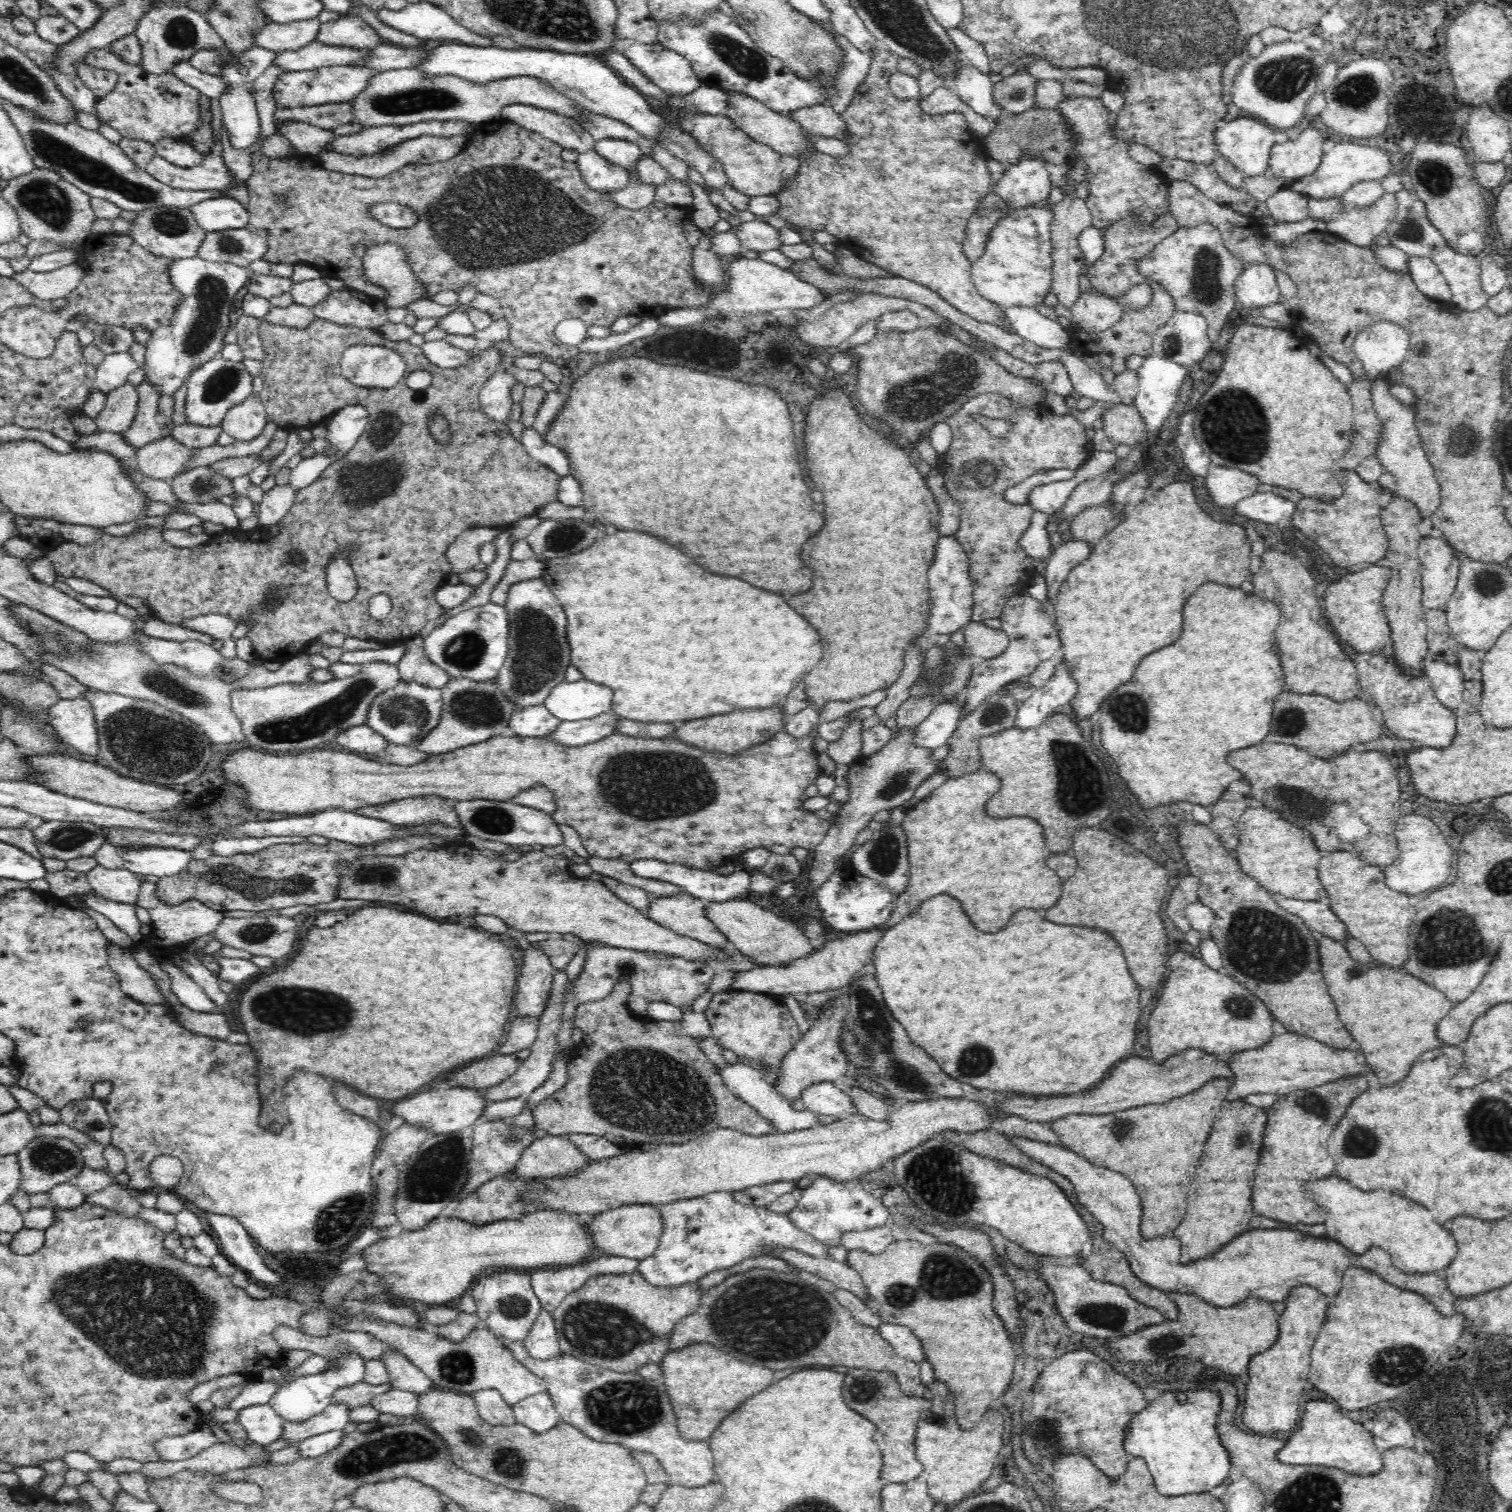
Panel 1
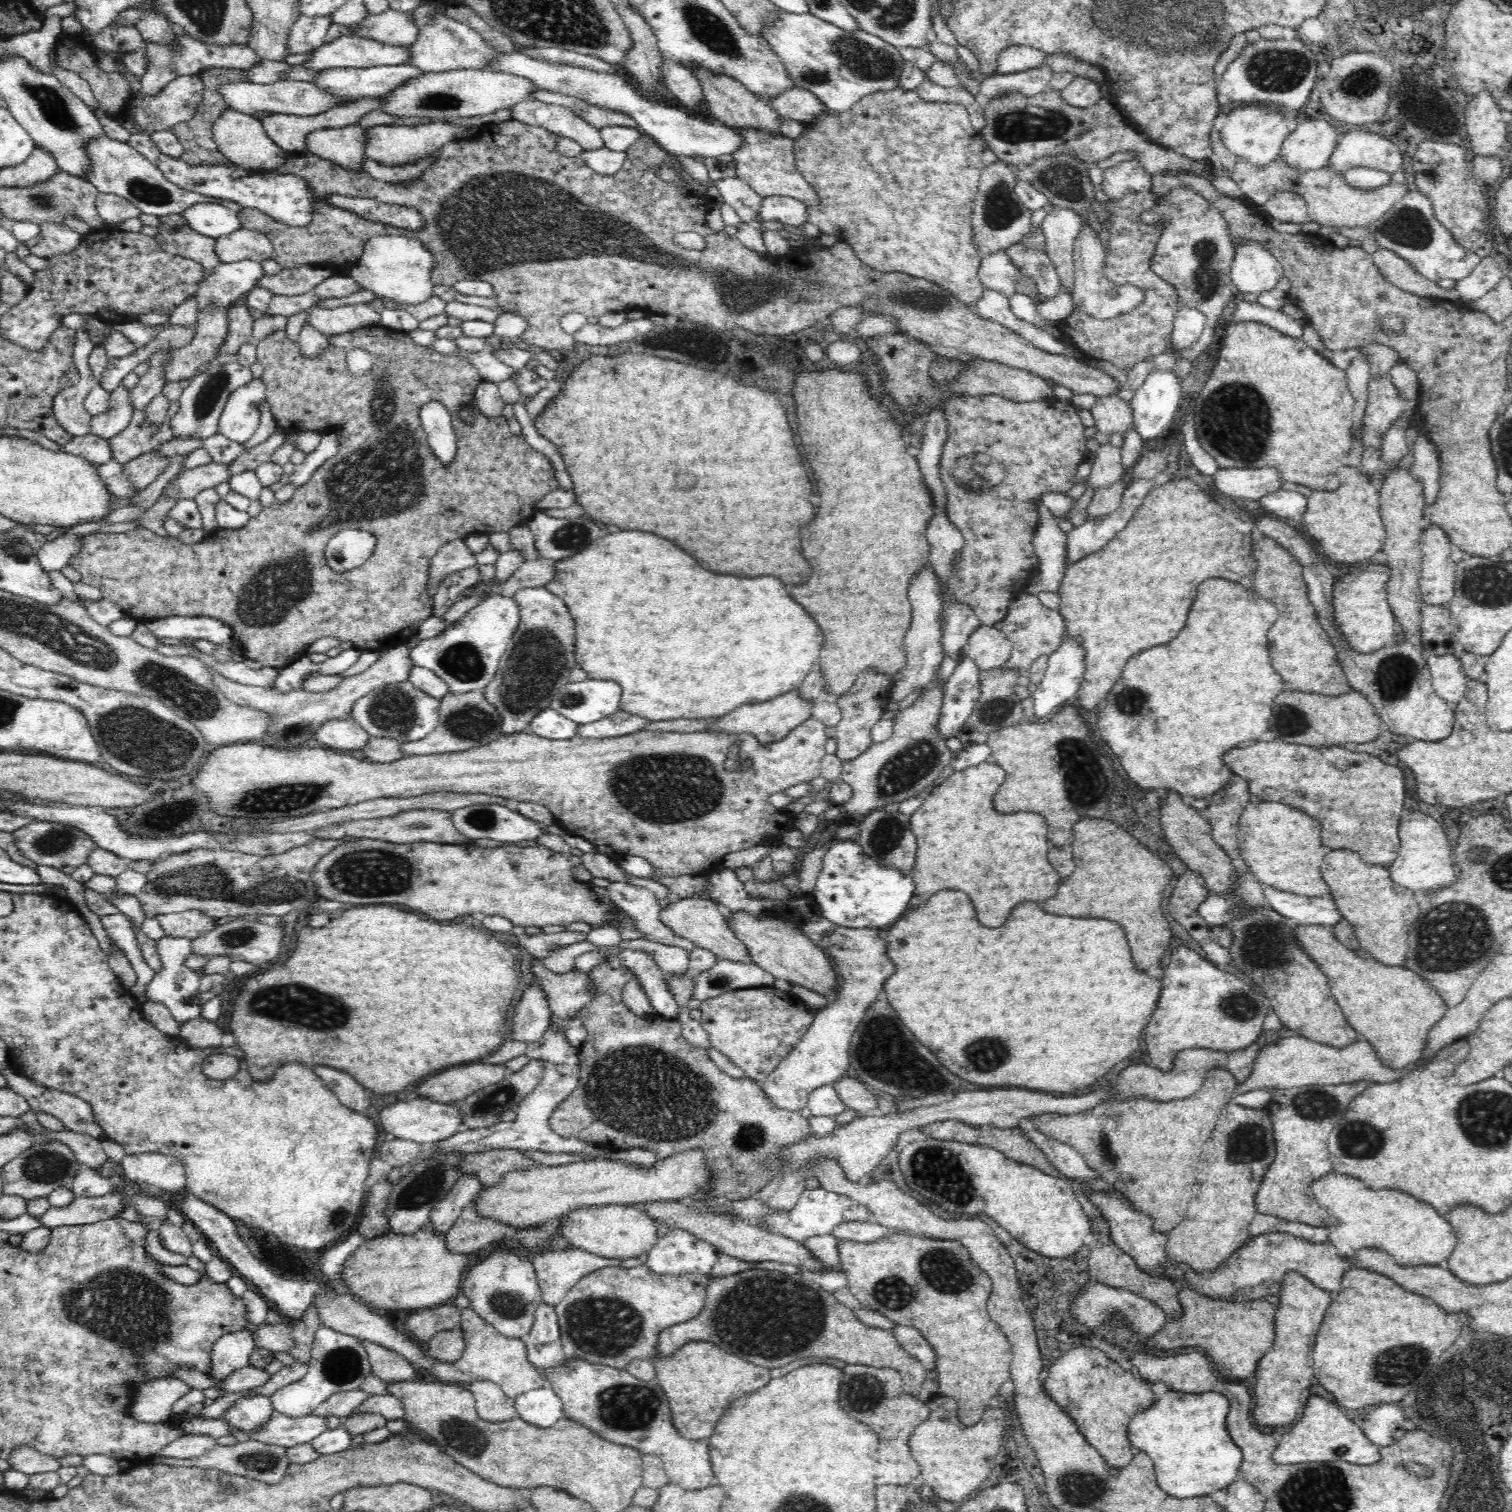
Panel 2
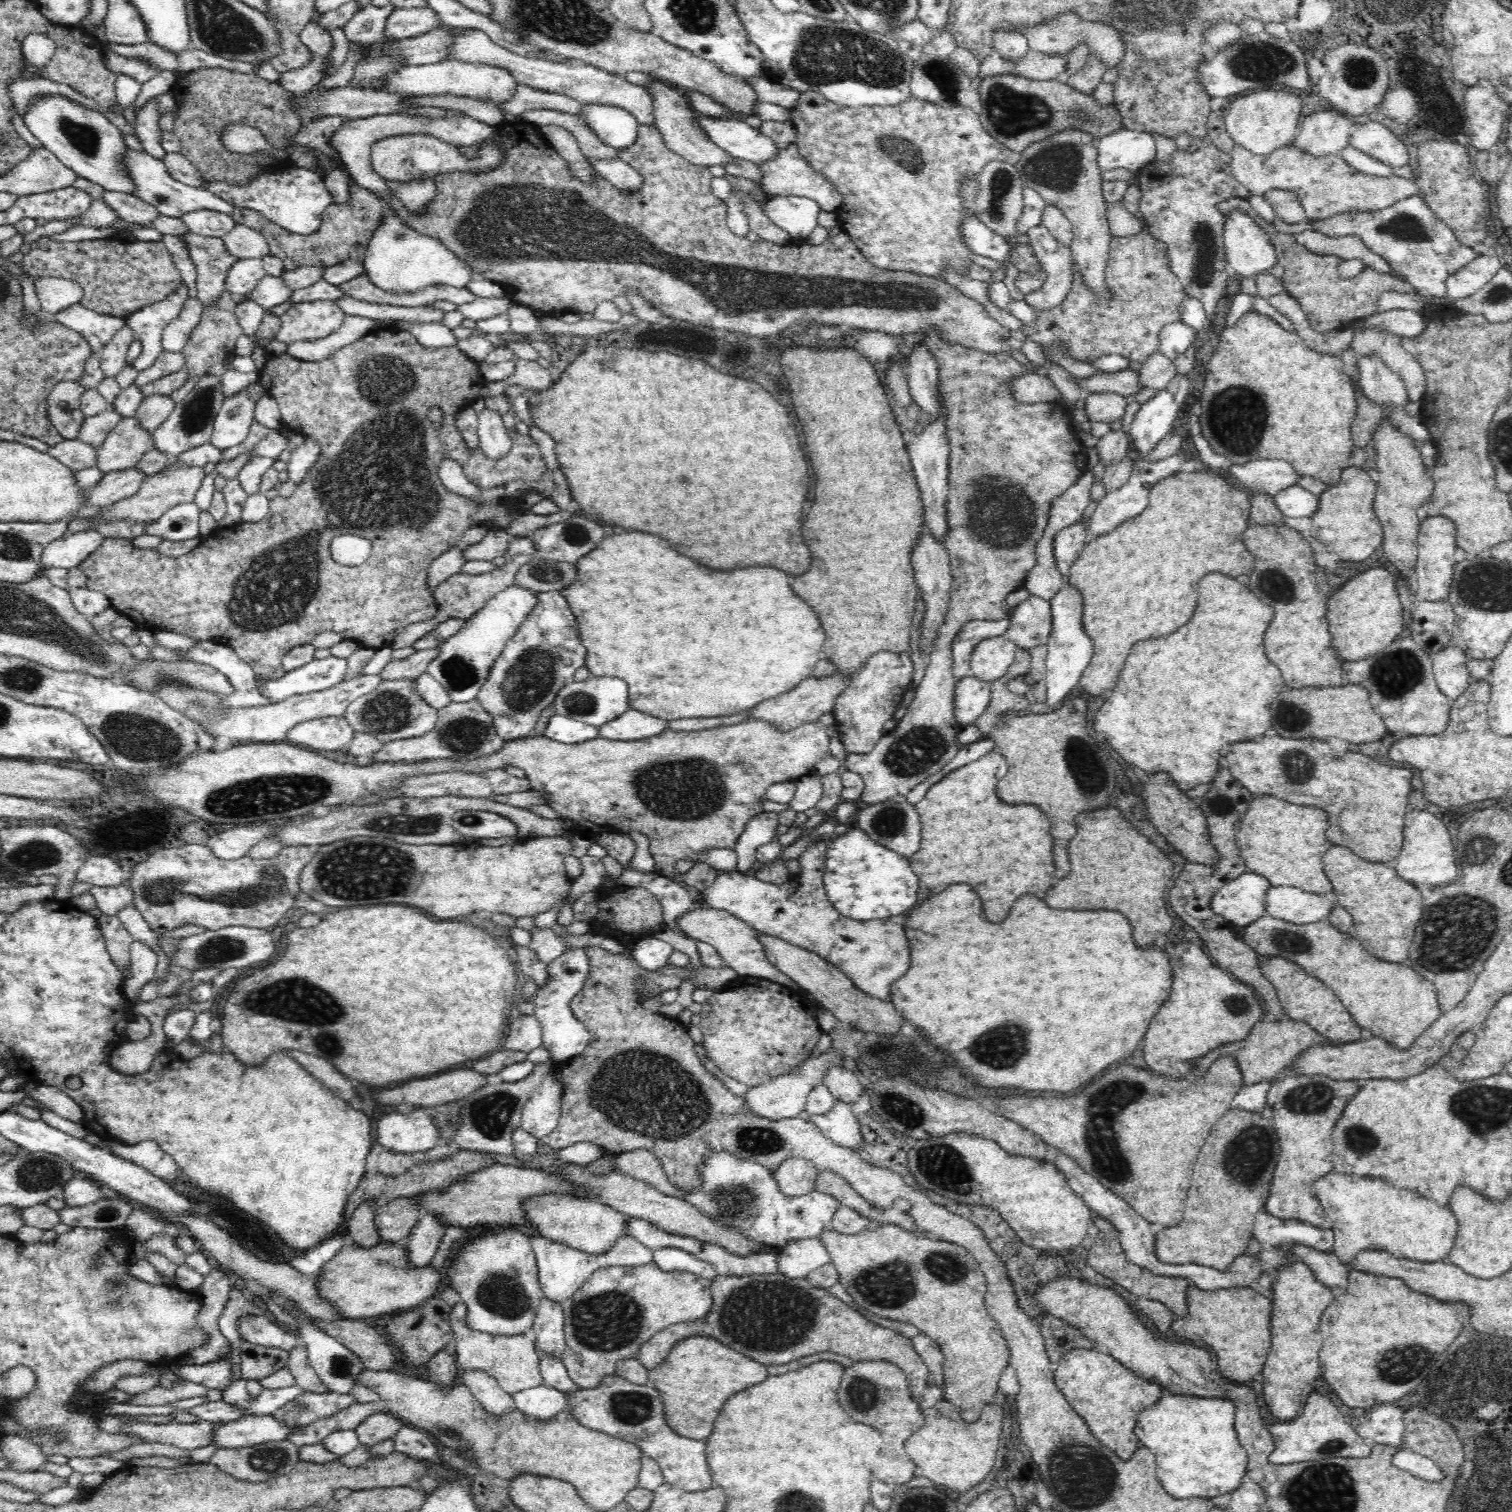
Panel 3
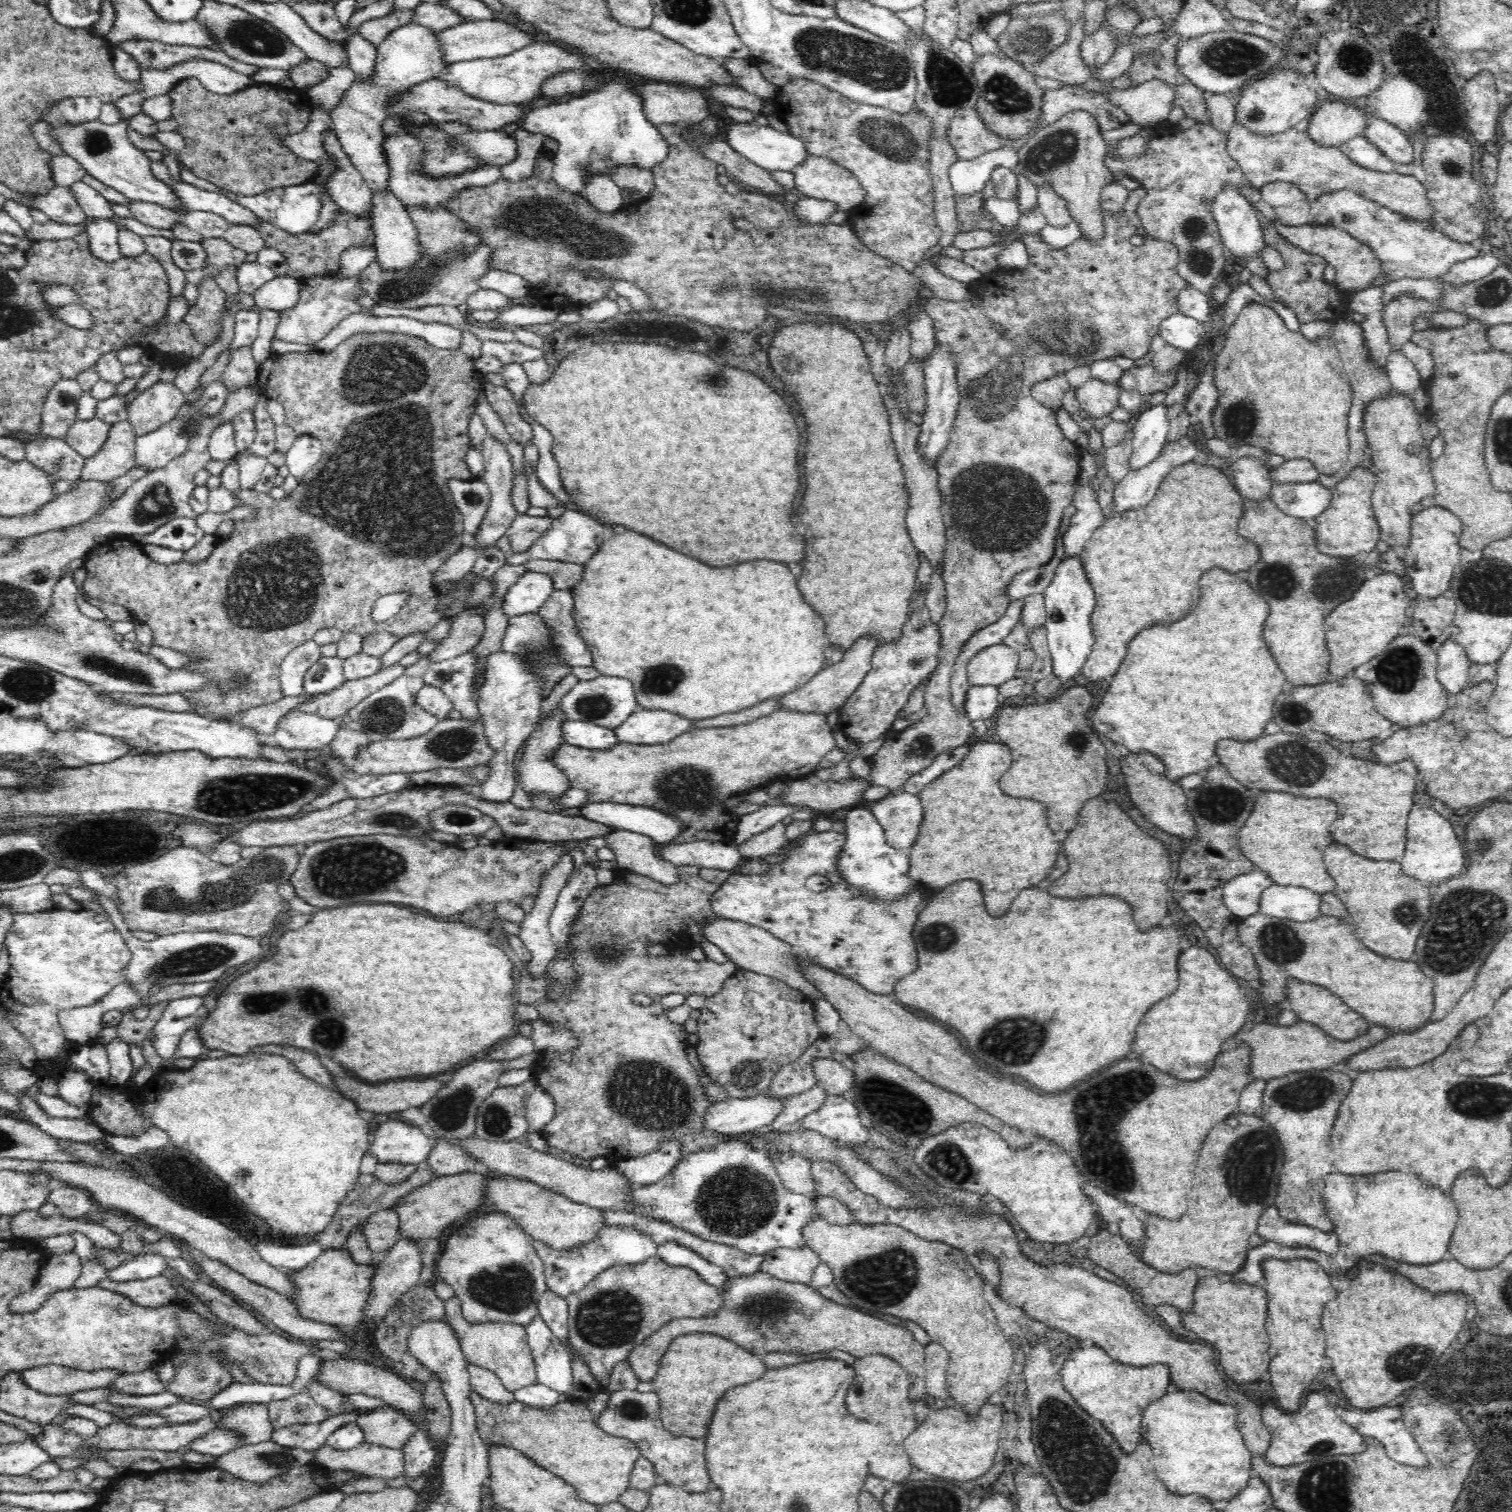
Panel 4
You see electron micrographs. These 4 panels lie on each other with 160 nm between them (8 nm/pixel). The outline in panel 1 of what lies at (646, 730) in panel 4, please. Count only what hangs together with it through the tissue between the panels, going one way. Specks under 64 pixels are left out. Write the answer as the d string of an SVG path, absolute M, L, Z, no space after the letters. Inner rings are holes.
M610 712L585 721L560 721L560 724L545 736L545 739L564 746L584 746L609 737L615 732L618 719L621 717Z

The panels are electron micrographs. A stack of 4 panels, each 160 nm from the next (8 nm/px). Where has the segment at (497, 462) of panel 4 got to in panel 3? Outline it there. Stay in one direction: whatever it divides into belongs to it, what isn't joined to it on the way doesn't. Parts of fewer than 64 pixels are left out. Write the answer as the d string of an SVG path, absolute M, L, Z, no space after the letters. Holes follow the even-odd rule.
M488 408L479 414L478 435L483 458L498 462L512 449L511 439L504 427L502 416Z

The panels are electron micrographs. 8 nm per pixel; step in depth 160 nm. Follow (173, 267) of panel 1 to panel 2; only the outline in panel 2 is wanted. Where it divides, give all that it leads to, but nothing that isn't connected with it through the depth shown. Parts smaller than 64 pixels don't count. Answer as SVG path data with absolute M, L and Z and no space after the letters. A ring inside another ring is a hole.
M260 262L220 263L200 281L195 292L198 312L210 302L221 308L230 308L239 296L250 292L264 276L265 270ZM160 349L148 357L150 368L139 377L135 388L130 390L130 399L135 410L145 410L166 386L164 364L172 358L172 352L174 349Z

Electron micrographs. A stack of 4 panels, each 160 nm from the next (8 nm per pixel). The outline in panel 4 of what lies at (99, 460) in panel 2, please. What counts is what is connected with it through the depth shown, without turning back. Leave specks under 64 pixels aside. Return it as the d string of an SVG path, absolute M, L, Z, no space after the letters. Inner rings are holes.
M45 437L26 443L26 458L39 470L44 470L54 482L81 478L85 461L64 439Z

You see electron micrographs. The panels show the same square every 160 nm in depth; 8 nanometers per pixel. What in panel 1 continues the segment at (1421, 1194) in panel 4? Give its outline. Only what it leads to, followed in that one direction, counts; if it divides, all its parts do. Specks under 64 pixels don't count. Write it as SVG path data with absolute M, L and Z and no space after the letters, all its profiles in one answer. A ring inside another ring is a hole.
M1322 1177L1318 1182L1310 1184L1312 1198L1318 1202L1320 1208L1328 1210L1328 1220L1325 1222L1325 1237L1339 1242L1353 1253L1364 1254L1372 1247L1380 1247L1390 1253L1394 1266L1404 1274L1432 1274L1445 1270L1457 1255L1457 1242L1451 1233L1442 1226L1438 1226L1424 1206L1410 1202L1408 1198L1402 1198L1398 1194L1390 1194L1386 1190L1374 1190L1374 1192L1362 1192L1354 1186L1350 1186L1342 1178Z

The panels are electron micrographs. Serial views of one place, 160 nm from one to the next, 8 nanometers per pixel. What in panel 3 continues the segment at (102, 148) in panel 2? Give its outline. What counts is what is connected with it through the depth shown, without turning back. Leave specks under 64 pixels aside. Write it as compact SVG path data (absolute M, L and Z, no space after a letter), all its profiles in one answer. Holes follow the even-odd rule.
M128 147L123 154L123 162L125 162L125 170L135 186L133 194L143 202L156 207L162 216L181 218L183 214L202 209L218 211L230 216L232 214L234 205L215 196L209 190L194 188L174 180L161 159L150 156L146 151L136 151Z

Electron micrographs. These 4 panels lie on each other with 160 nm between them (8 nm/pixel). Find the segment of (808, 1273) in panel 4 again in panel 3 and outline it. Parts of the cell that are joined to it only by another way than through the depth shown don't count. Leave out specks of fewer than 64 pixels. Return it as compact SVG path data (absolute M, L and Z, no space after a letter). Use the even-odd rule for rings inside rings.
M818 1237L791 1242L776 1255L778 1272L790 1278L806 1277L810 1271L831 1262L830 1253Z

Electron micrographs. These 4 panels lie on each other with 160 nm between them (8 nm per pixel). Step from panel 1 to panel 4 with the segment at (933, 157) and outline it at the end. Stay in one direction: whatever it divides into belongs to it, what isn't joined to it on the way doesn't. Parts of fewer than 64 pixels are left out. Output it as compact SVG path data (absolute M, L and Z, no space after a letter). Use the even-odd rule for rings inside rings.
M805 78L790 80L786 86L779 88L772 101L776 114L788 125L791 134L805 142L808 154L833 160L860 181L866 191L866 200L856 210L848 212L847 222L861 243L874 254L902 266L908 272L918 268L941 237L941 228L934 216L935 194L930 176L930 138L934 130L930 117L916 107L908 114L902 114L881 106L854 102L835 90ZM961 108L947 126L947 143L953 146L957 160L972 160L1002 146L1019 150L1024 140L997 136L984 125L976 108Z

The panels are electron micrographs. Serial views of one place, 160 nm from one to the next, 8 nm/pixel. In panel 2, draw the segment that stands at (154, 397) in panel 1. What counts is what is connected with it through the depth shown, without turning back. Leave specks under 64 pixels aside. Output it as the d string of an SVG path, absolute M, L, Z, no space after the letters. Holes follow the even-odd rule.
M179 401L169 402L168 416L162 425L150 422L144 409L135 410L130 425L114 439L109 440L113 460L125 466L141 454L159 450L174 438L171 420L180 410L181 404Z

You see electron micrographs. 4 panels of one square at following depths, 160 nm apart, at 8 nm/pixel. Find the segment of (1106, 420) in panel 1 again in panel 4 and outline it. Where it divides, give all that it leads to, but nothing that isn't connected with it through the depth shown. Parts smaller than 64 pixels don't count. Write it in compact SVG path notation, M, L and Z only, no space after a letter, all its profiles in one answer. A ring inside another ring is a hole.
M1091 378L1080 385L1074 393L1080 403L1081 410L1090 419L1099 419L1119 408L1121 388L1115 383L1104 382L1098 378Z

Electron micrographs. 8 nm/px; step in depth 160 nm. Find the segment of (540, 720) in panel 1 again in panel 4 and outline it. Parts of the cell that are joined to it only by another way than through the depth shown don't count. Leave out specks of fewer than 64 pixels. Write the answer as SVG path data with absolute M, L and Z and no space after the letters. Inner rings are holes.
M568 718L563 722L562 736L568 744L598 750L609 749L619 741L613 729Z

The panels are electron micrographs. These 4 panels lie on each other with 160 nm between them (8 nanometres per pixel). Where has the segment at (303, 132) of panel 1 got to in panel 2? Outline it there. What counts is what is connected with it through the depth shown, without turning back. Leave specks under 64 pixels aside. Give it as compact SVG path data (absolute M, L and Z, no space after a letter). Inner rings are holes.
M352 124L342 128L314 130L305 138L306 152L317 154L346 169L362 171L362 161L367 157L364 150L366 129Z

